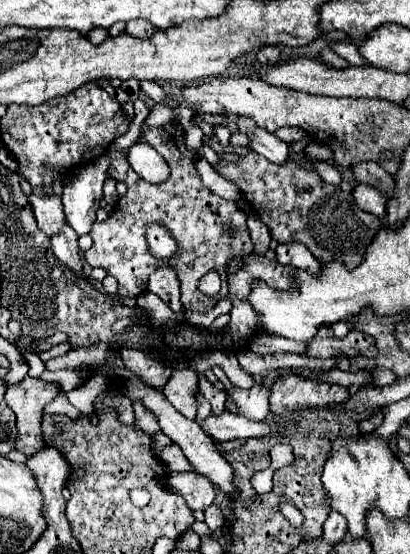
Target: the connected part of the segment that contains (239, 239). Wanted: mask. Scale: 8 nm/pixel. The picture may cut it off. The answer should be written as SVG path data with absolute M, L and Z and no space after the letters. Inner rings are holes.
M165 123L161 127L153 127L143 135L143 141L153 145L153 149L163 155L163 159L167 161L167 165L171 169L171 175L165 183L151 185L129 167L125 153L111 151L109 153L109 157L111 157L111 165L109 165L111 171L109 173L117 181L127 183L127 193L123 197L119 197L111 217L105 223L93 225L93 229L89 233L93 237L93 247L85 253L85 259L91 267L103 267L109 275L113 275L119 281L119 295L121 297L137 297L147 289L145 283L147 283L149 275L153 271L157 271L159 267L163 267L163 261L151 257L151 253L147 251L145 237L143 237L147 223L153 223L153 221L161 223L161 225L169 227L173 237L179 241L179 255L175 259L173 269L181 281L183 307L187 311L207 313L209 309L215 307L215 303L221 297L227 295L227 283L225 283L227 263L237 255L249 255L251 253L253 241L251 241L249 229L245 225L247 215L235 205L235 201L221 199L203 185L203 181L195 169L197 153L191 151L183 143L185 141L185 129L181 123ZM225 225L237 227L237 235L227 237L223 233ZM211 269L217 269L221 273L221 279L223 279L223 289L213 297L199 291L199 279Z

